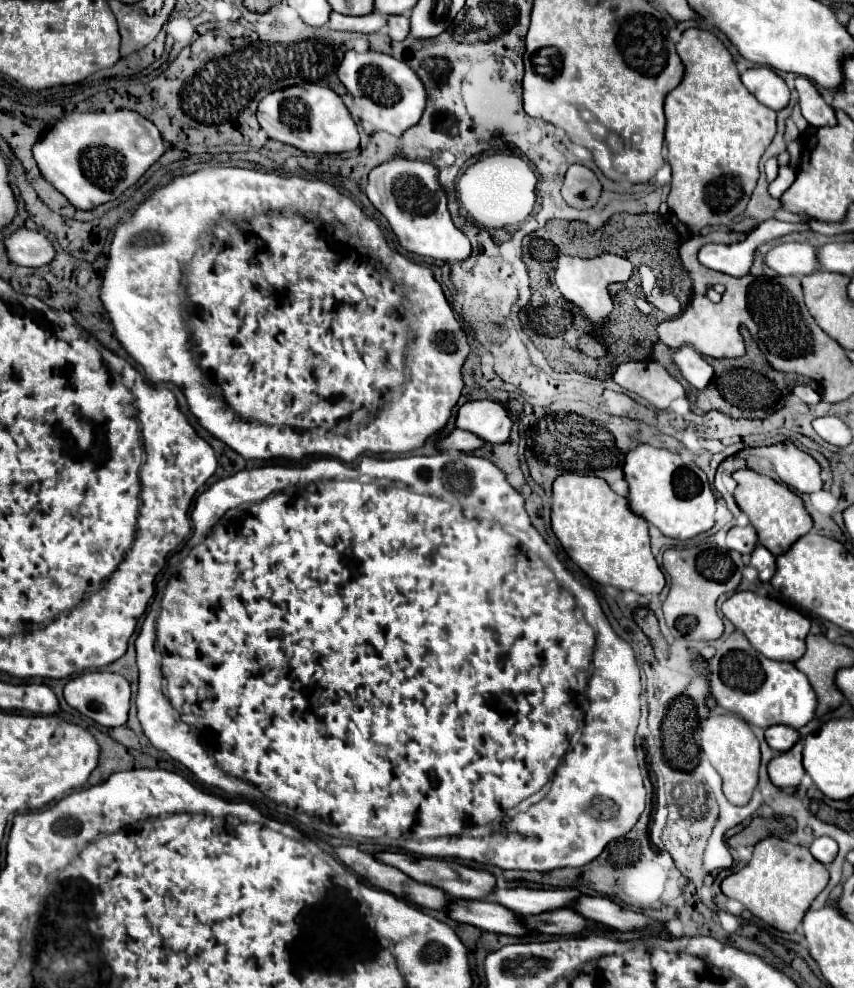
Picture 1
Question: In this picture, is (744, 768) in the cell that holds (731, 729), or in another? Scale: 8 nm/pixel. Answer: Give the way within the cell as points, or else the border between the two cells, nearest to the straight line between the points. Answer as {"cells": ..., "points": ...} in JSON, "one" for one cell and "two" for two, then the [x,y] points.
{"cells":"one","points":[[743,768]]}

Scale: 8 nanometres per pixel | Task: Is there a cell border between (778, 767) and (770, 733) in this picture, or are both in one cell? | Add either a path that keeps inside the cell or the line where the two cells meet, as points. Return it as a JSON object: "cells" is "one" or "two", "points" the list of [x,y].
{"cells":"two","points":[[778,753],[783,753],[787,750],[791,750],[791,748],[793,748],[793,746],[795,746],[795,744],[801,740]]}

